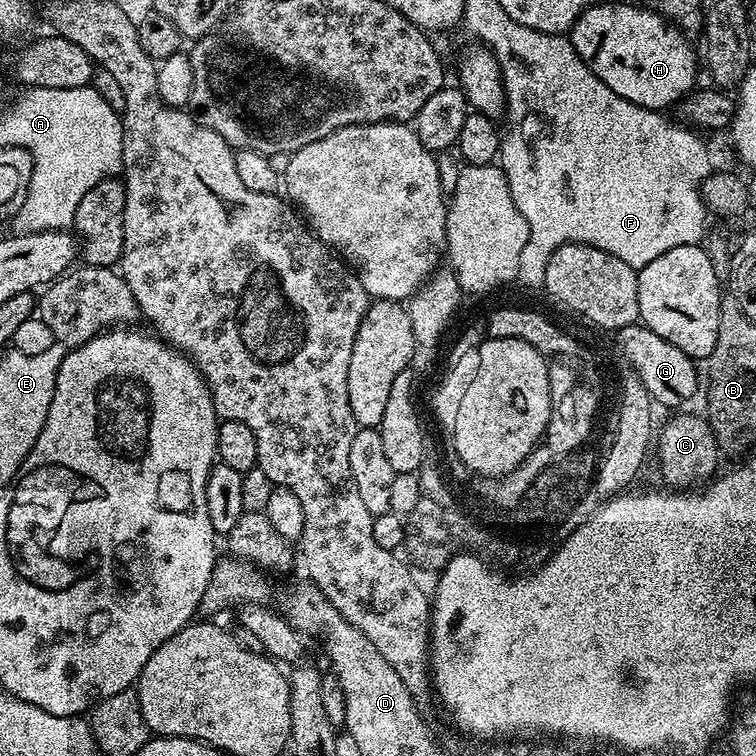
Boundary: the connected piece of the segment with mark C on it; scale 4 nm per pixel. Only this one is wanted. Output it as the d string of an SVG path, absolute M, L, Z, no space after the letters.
M688 410L672 414L664 425L659 425L654 436L654 458L660 463L660 476L672 490L692 490L717 475L716 463L722 457L722 449L714 438L714 430L703 415L691 416Z

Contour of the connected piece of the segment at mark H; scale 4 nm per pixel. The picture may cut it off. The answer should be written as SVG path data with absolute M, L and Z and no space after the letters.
M598 2L576 19L570 30L570 39L578 58L582 58L589 70L626 102L634 102L643 108L668 110L671 104L679 105L697 87L697 49L696 52L692 49L692 44L688 41L691 39L685 33L675 24L657 15L651 7L635 8L632 4Z

